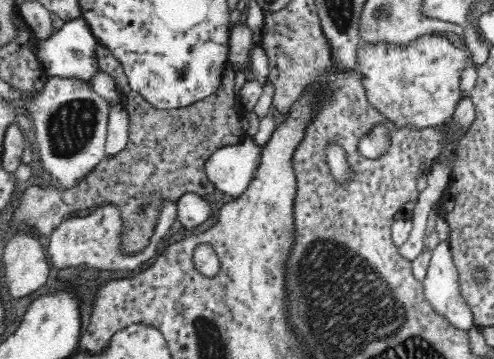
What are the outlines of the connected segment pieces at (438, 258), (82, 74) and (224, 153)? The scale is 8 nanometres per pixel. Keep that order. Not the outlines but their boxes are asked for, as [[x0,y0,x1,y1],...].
[[422,240,477,331],[31,19,99,88],[202,136,259,198]]

